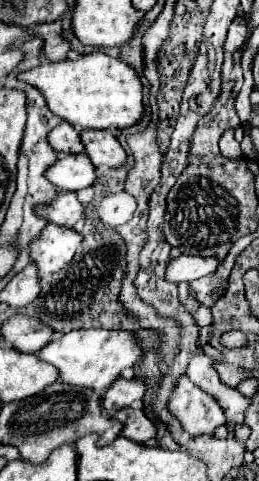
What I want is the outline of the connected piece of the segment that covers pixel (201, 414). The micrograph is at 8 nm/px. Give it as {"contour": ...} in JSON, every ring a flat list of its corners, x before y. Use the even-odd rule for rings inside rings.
{"contour":[[186,374,174,384,166,408,190,436,214,434,218,426,226,424,226,416,216,400,192,384]]}

